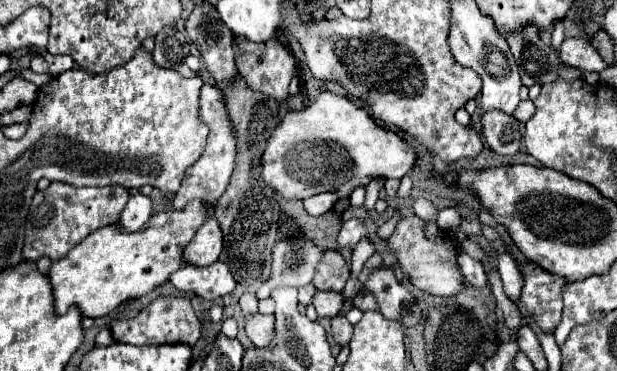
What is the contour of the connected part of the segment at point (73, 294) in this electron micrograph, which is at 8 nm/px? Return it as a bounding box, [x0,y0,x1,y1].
[49,200,213,318]

